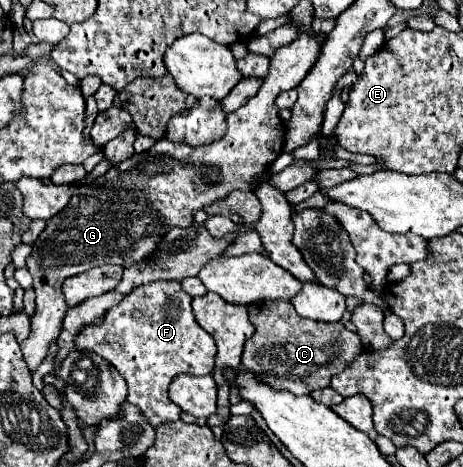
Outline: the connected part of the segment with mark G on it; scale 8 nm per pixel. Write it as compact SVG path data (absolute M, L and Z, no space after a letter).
M301 33L293 43L285 45L283 49L277 49L277 53L269 65L269 73L263 79L257 95L251 97L247 101L247 105L243 105L235 113L227 115L227 135L223 135L223 139L219 139L217 143L203 145L203 147L191 147L191 145L161 139L147 153L133 155L131 159L123 161L121 165L111 167L93 185L75 189L67 209L63 209L63 213L57 213L55 217L51 217L51 221L47 221L47 227L37 237L37 241L33 243L33 251L27 257L27 269L33 275L33 289L37 293L37 299L35 299L35 313L31 317L31 333L21 343L21 351L23 351L23 357L31 371L35 371L43 363L43 359L47 357L49 345L61 333L61 323L67 313L61 285L67 277L79 275L87 269L93 269L93 267L99 267L105 263L121 265L121 267L139 263L141 259L151 255L151 251L155 249L155 243L159 243L159 239L163 237L163 233L167 229L193 225L195 209L203 209L203 205L227 197L227 193L231 193L233 189L249 191L251 181L257 175L265 173L267 167L271 167L271 163L283 153L283 137L285 137L285 127L277 115L279 109L275 105L275 99L281 91L293 89L303 81L303 77L307 75L307 71L313 67L313 63L319 57L323 39L325 39L325 35L309 37L309 35Z

